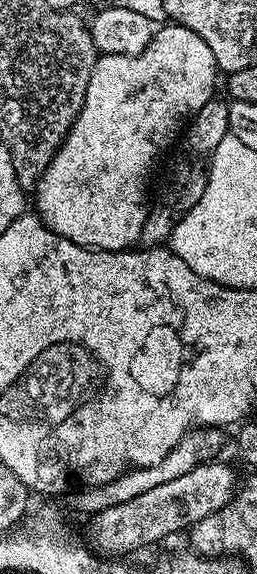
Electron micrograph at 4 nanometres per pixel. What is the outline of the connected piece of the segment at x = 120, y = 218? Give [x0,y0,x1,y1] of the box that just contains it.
[32,23,220,251]

